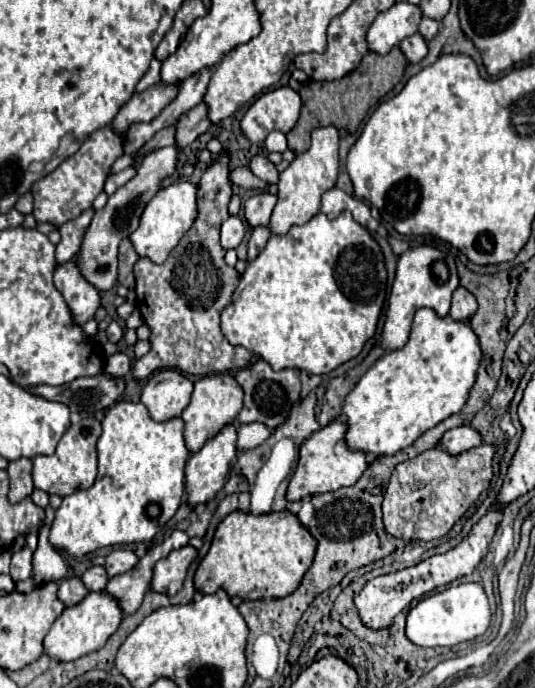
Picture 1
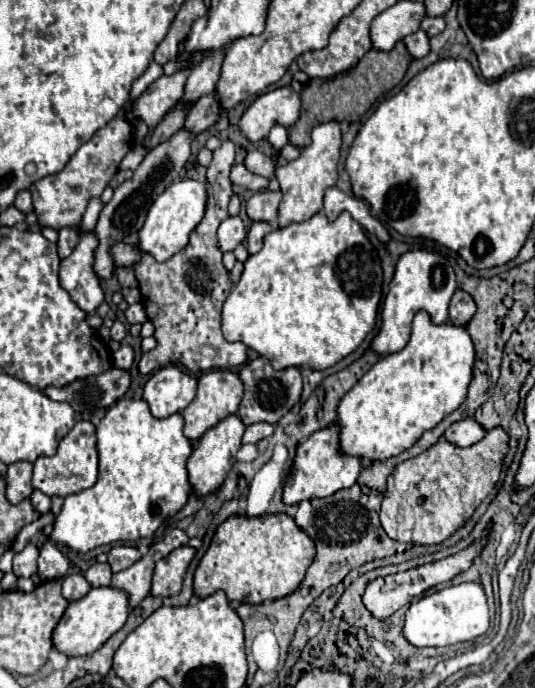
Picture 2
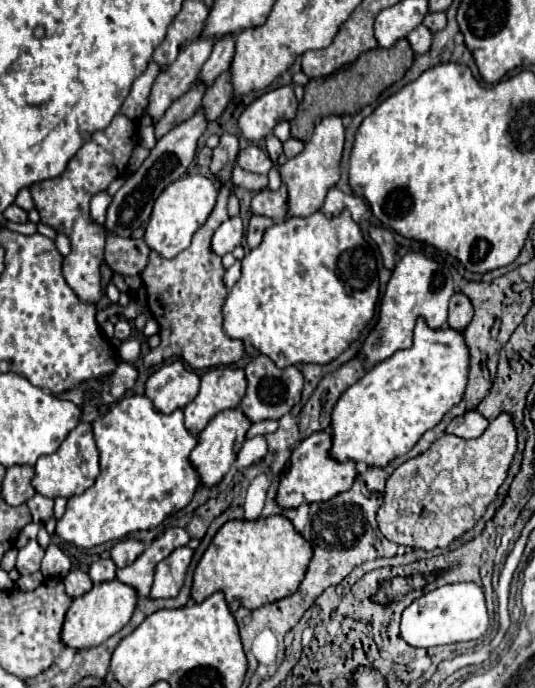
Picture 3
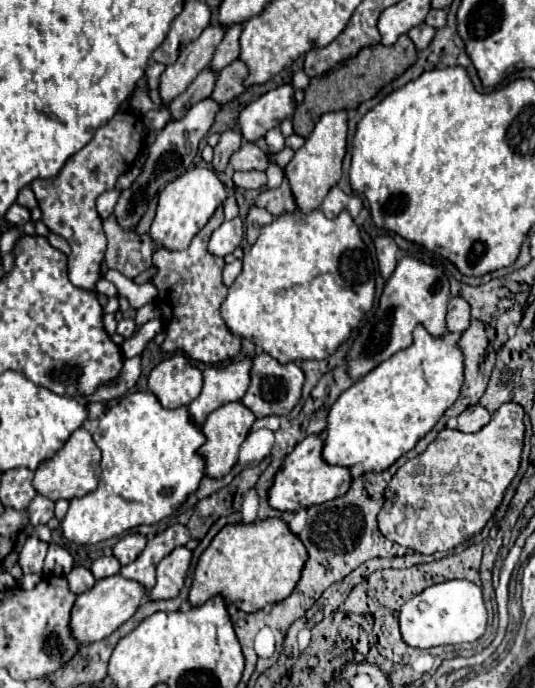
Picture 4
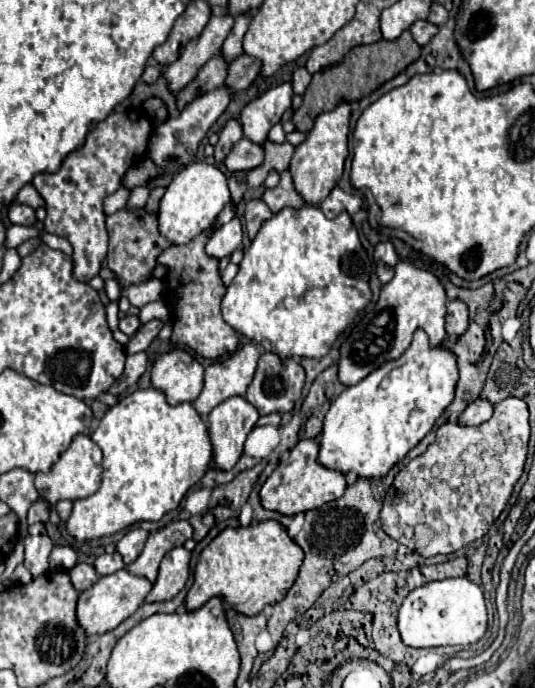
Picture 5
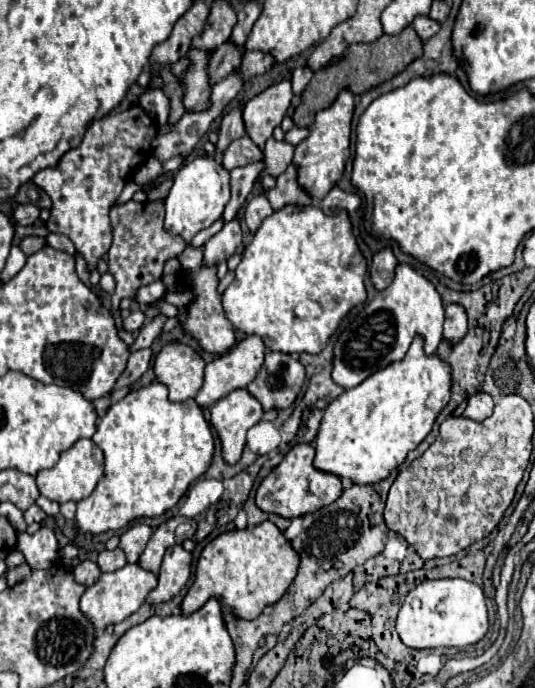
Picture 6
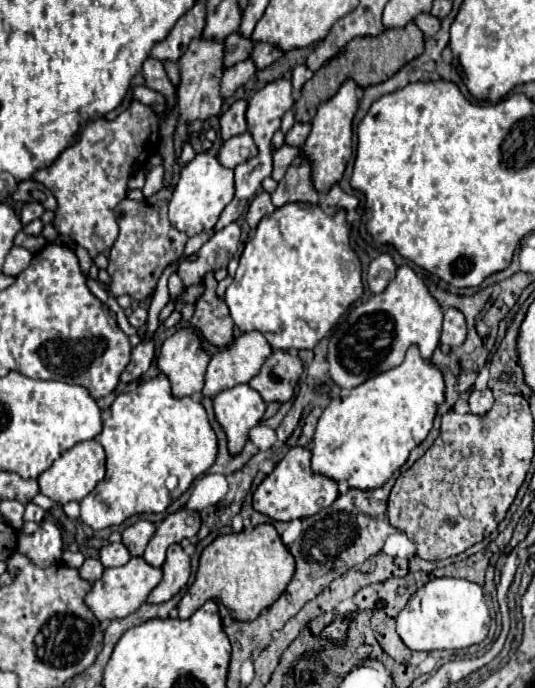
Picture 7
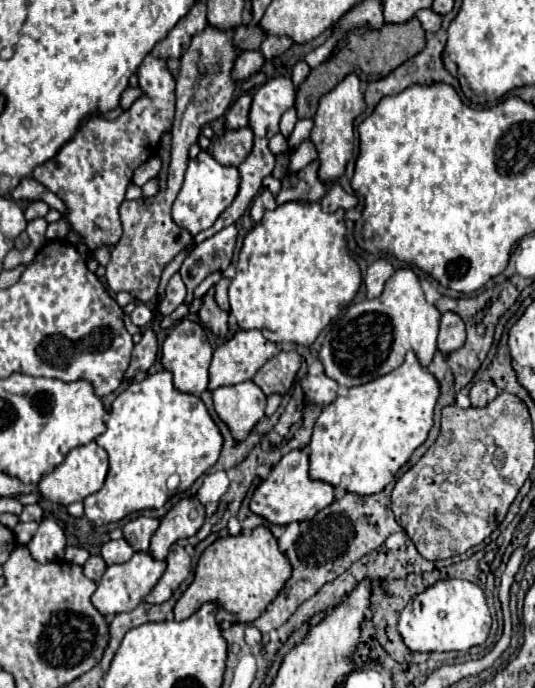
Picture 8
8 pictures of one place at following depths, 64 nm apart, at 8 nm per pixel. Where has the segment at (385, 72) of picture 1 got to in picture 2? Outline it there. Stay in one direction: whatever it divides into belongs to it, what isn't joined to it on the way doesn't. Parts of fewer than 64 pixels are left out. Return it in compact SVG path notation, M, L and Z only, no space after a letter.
M398 42L390 52L380 52L380 50L368 50L360 62L354 66L354 70L348 70L344 74L338 74L328 80L308 80L302 86L300 98L302 98L302 110L298 122L288 130L288 140L292 146L306 148L310 144L310 132L314 126L324 124L324 122L358 122L360 116L370 110L370 106L390 92L402 78L404 72L408 70L410 64L410 54L402 42Z

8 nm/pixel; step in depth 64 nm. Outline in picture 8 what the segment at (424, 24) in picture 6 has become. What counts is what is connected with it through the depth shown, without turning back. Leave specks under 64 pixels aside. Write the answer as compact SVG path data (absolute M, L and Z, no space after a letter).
M420 10L416 14L416 18L420 20L420 24L422 24L422 28L426 32L438 32L440 30L440 24L442 24L442 16L440 14L436 14L432 10Z

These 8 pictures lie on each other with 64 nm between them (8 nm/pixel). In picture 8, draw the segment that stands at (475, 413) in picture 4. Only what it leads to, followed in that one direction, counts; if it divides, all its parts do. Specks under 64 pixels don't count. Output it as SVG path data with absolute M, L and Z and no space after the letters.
M490 380L488 382L474 382L472 390L470 390L470 402L474 408L484 408L484 404L494 400L496 394L498 394L498 390Z

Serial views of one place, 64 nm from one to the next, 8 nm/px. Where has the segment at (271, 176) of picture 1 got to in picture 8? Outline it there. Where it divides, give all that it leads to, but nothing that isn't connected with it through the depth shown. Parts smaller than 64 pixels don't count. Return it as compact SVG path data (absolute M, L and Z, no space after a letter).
M228 130L220 140L212 144L212 156L222 166L240 166L252 152L252 130Z

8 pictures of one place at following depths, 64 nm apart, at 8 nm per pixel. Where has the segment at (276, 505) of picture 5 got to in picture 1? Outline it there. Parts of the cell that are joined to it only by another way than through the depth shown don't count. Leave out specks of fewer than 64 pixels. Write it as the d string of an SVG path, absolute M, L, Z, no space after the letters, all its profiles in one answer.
M334 420L332 424L326 424L324 428L314 432L300 446L300 460L288 484L288 494L286 494L288 500L302 500L318 492L332 492L342 486L352 486L358 482L358 478L368 468L366 452L354 452L346 446L346 440L344 440L346 430L348 430L348 424L344 420Z

